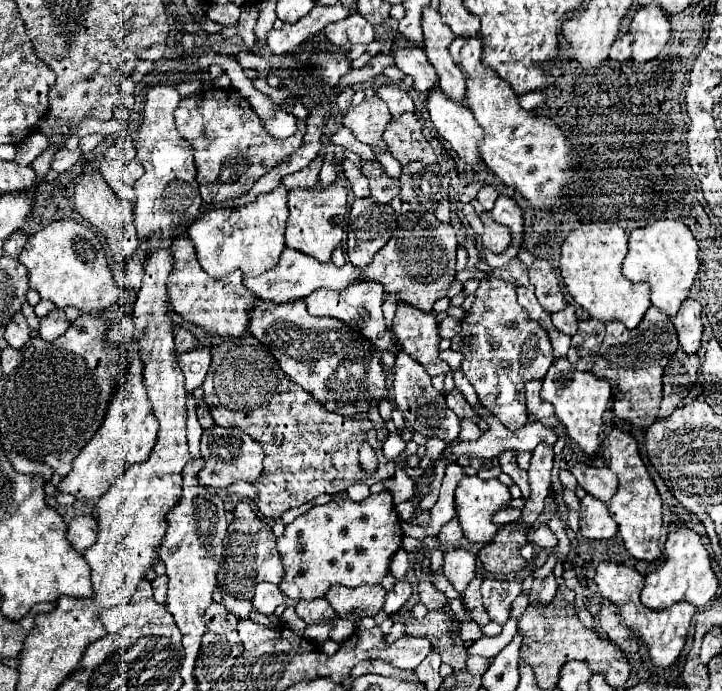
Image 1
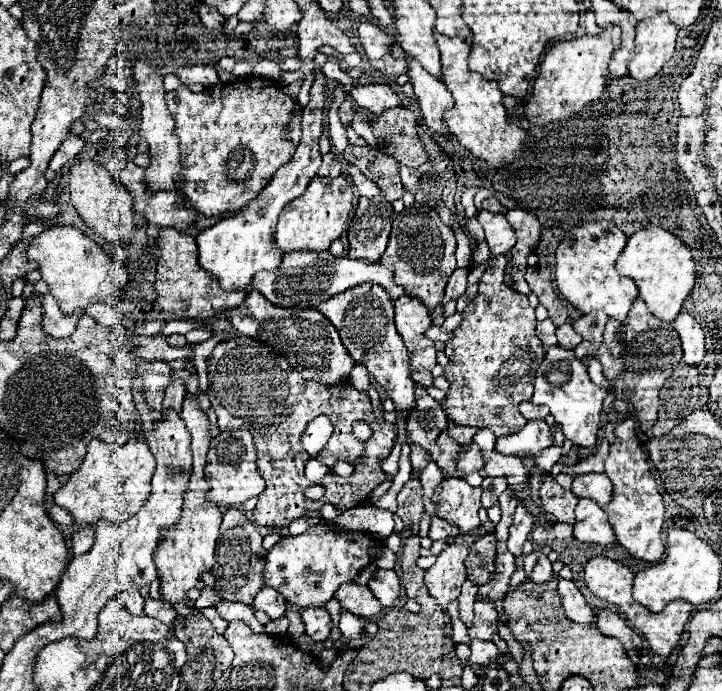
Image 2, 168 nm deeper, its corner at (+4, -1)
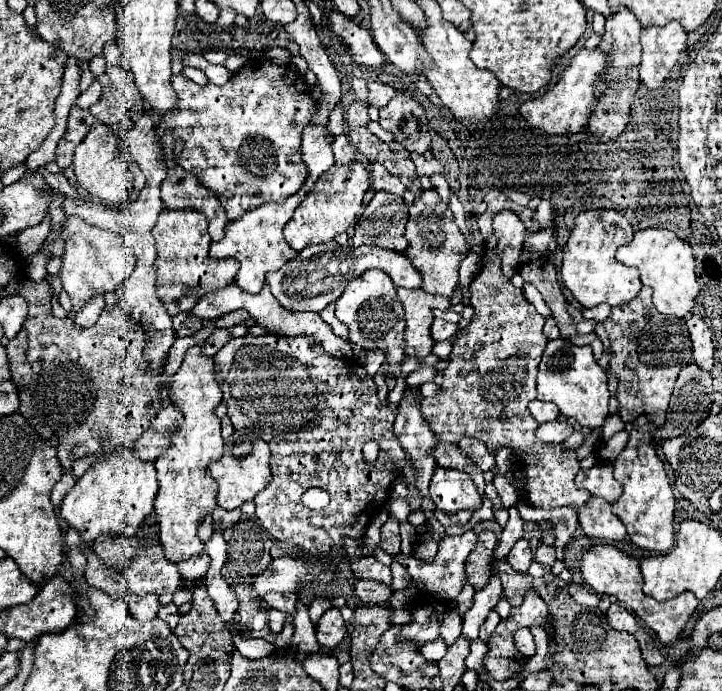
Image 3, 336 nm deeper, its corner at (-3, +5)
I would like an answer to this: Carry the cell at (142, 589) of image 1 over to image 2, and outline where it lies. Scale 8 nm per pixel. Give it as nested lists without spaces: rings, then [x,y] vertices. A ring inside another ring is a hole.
[[[130,589],[130,591],[122,592],[122,601],[124,601],[124,605],[128,607],[128,611],[132,613],[132,615],[142,615],[144,611],[144,597],[140,595],[140,589]]]

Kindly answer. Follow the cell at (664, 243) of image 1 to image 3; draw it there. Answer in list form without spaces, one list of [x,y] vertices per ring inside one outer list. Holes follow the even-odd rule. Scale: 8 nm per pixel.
[[[643,229],[637,231],[629,245],[617,249],[617,261],[635,267],[641,273],[643,285],[653,289],[653,303],[659,313],[685,317],[691,313],[695,305],[695,297],[699,293],[699,283],[695,277],[695,259],[691,245],[677,239],[673,231],[667,229]]]

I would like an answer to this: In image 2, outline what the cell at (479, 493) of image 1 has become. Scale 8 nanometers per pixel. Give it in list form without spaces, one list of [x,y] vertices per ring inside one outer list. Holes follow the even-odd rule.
[[[446,477],[438,485],[434,501],[438,503],[436,515],[458,525],[460,533],[472,533],[480,527],[478,509],[480,509],[480,487],[470,487],[464,479]]]

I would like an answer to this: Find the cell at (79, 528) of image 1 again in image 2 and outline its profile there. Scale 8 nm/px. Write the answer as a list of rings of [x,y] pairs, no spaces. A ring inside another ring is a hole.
[[[82,525],[76,533],[72,533],[72,551],[74,555],[88,553],[94,543],[94,529],[90,525]]]

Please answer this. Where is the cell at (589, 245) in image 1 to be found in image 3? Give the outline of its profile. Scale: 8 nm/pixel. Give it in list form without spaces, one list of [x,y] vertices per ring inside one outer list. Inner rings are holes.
[[[595,209],[577,215],[575,227],[563,249],[561,277],[563,285],[583,307],[595,307],[599,303],[623,305],[637,297],[637,293],[641,291],[641,279],[637,269],[631,269],[615,259],[615,251],[621,245],[629,243],[633,235],[631,225],[619,211]]]

